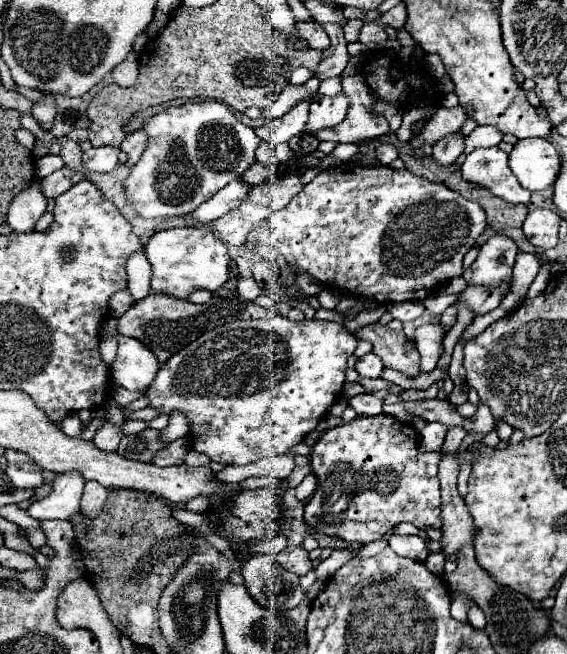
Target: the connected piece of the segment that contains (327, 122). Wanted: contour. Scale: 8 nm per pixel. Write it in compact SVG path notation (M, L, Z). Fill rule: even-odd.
M336 94L336 96L318 96L312 104L310 104L310 118L304 126L306 134L314 134L318 130L324 128L332 128L336 124L340 124L346 116L346 96L344 94Z

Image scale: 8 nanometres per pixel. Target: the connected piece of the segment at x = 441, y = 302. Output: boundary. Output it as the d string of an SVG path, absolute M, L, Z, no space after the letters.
M437 293L426 298L423 304L429 312L440 316L450 305L456 302L460 294L461 293L447 295Z

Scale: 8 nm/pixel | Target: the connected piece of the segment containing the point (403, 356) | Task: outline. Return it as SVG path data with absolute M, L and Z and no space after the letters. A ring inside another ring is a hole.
M366 326L356 332L358 338L370 340L386 368L398 370L408 378L420 374L420 356L416 346L404 334L390 334L384 326Z

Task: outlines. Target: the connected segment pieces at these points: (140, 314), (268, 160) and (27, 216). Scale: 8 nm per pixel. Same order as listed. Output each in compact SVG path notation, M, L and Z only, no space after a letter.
M150 294L130 306L120 318L118 318L118 330L124 336L132 336L140 340L146 348L150 348L160 364L166 364L170 356L174 356L178 350L186 348L190 342L194 342L202 332L212 330L214 326L222 326L232 320L254 320L254 318L266 318L272 316L274 310L262 308L250 300L244 300L242 296L236 298L220 298L214 296L208 304L192 304L182 302L170 296L162 294Z
M260 142L256 148L256 160L260 160L264 166L272 168L276 164L276 158L272 154L272 146L268 142Z
M38 178L26 188L22 190L22 194L18 194L14 198L14 202L8 208L8 218L6 224L12 228L12 232L16 234L28 234L34 230L38 218L46 212L46 198L44 194L38 190Z

